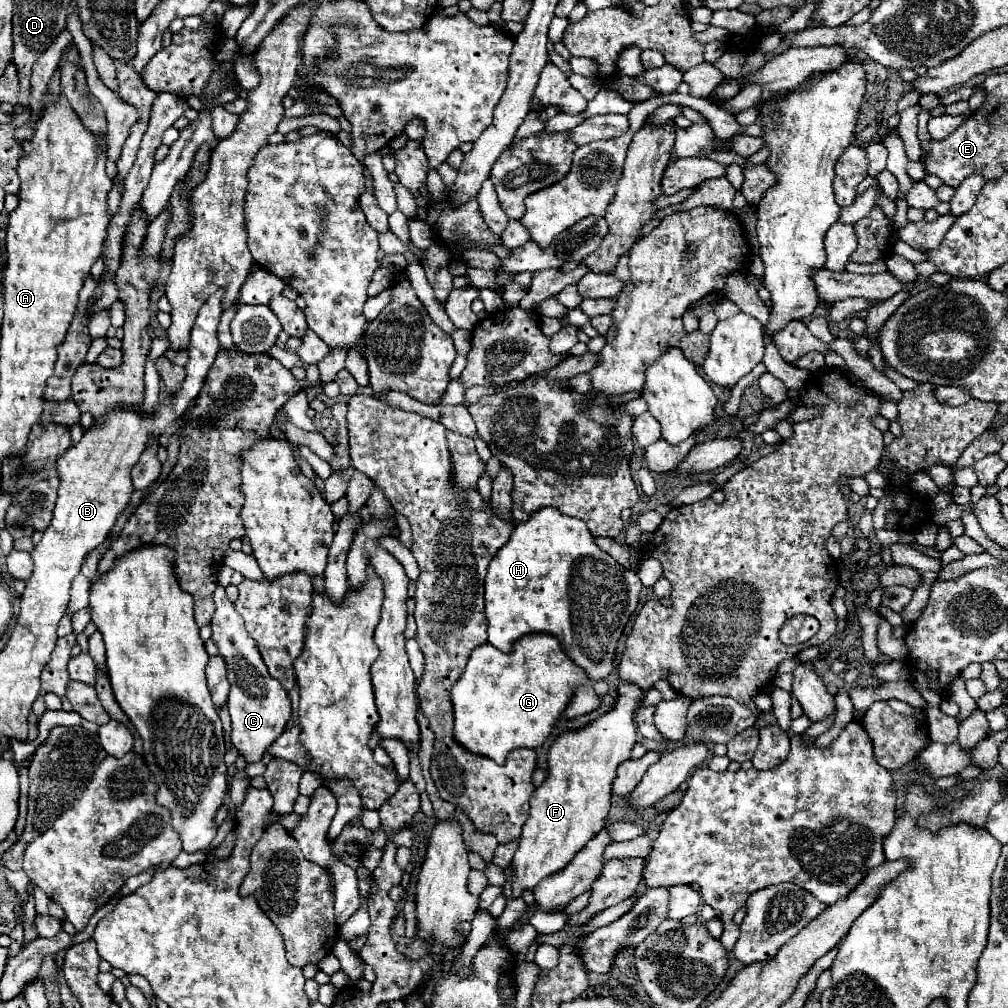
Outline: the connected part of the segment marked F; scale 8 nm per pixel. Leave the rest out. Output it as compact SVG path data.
M620 682L614 710L582 730L562 734L552 744L548 754L548 778L530 798L530 814L522 826L518 850L510 864L512 898L520 898L526 890L532 892L542 878L566 868L576 852L604 828L610 812L616 768L630 758L636 744L634 710L638 702L640 688L636 684Z

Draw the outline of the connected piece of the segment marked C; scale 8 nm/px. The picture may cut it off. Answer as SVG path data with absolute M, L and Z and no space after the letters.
M222 584L214 590L214 604L216 614L212 618L212 638L218 644L220 656L226 660L228 680L232 682L226 702L232 718L232 744L248 764L258 762L266 754L268 746L284 732L286 722L290 720L290 698L280 682L268 674L256 642L248 636L248 632L244 632L244 622L234 610L234 604L226 598Z

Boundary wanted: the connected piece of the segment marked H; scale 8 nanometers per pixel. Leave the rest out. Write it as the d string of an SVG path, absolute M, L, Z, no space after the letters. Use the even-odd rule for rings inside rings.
M542 508L524 524L516 524L508 544L500 548L500 552L492 558L486 574L486 618L488 618L488 642L502 650L512 652L512 646L526 634L550 634L560 640L562 650L580 666L588 682L580 684L562 712L562 718L578 718L600 708L602 698L594 692L592 682L604 680L614 670L616 660L616 646L630 616L636 612L640 602L642 582L638 574L630 568L616 564L608 554L604 554L592 534L588 532L586 524L578 518L564 516L556 512L556 508Z

